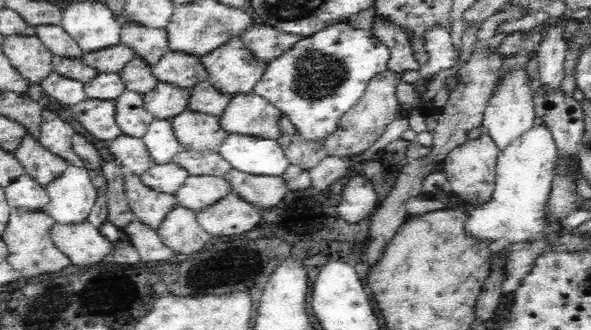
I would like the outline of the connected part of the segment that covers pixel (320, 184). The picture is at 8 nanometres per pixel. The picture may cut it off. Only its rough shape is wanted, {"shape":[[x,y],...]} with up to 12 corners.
{"shape":[[360,154],[347,158],[325,156],[310,168],[310,186],[319,190],[349,172],[349,164]]}

